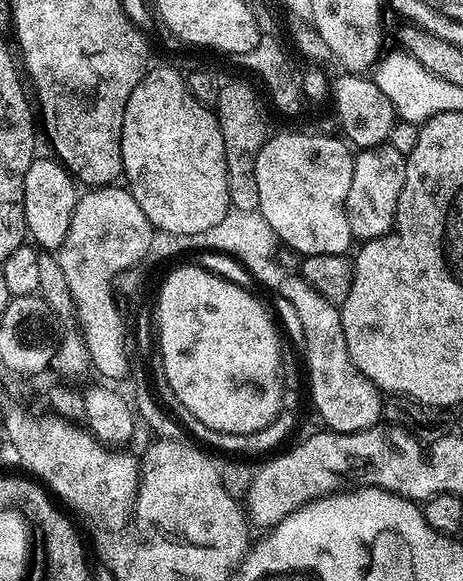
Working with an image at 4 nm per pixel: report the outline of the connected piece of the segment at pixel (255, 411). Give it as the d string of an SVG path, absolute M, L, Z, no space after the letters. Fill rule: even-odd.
M196 262L174 269L160 284L160 301L156 304L154 324L158 329L158 348L160 344L160 364L164 367L164 380L168 383L169 390L176 395L181 409L189 411L203 425L210 426L210 430L218 430L222 434L254 434L255 431L270 425L270 422L273 422L282 410L282 404L280 404L280 336L276 333L276 324L272 321L271 314L264 309L263 302L251 294L249 289L215 276L214 273L201 268Z

